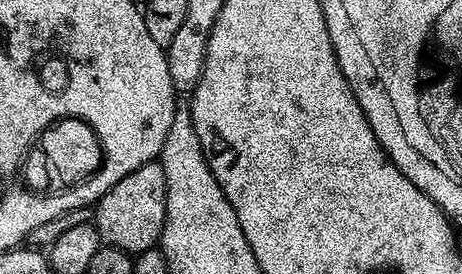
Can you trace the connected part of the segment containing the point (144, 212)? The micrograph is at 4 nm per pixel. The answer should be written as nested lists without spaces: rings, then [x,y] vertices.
[[[160,160],[148,161],[143,167],[131,171],[115,187],[111,187],[95,206],[95,224],[102,242],[113,245],[124,253],[145,253],[160,242],[165,226],[167,207],[167,179]]]

